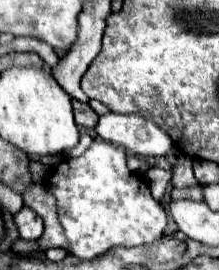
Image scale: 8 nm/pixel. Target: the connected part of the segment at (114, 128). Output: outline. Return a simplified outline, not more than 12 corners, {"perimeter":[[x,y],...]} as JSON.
{"perimeter":[[104,113],[96,133],[140,157],[178,155],[142,115]]}

